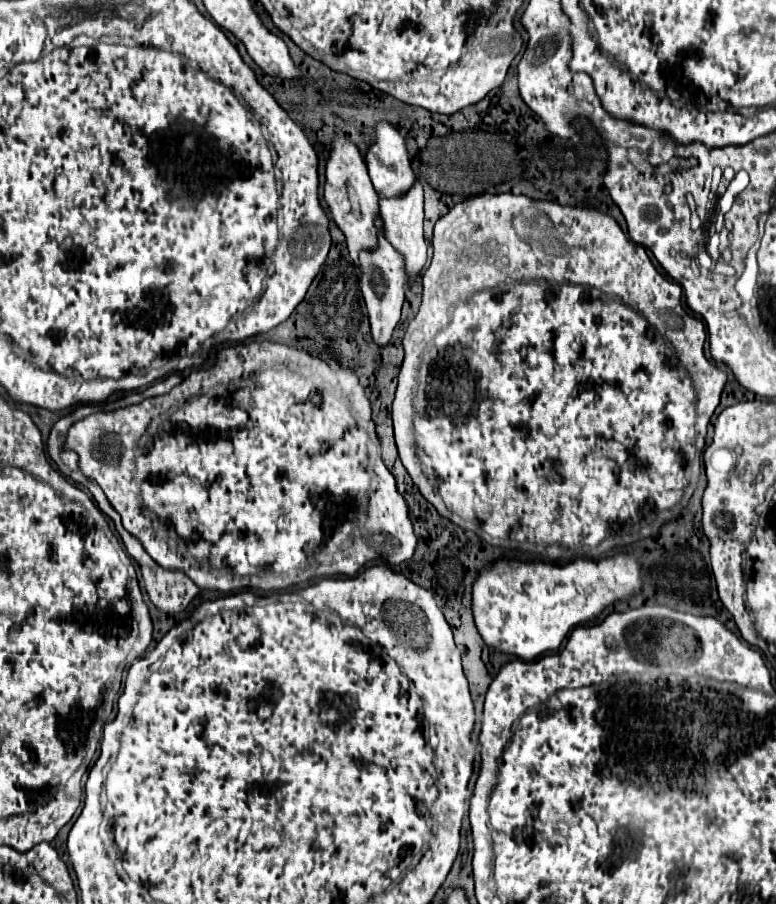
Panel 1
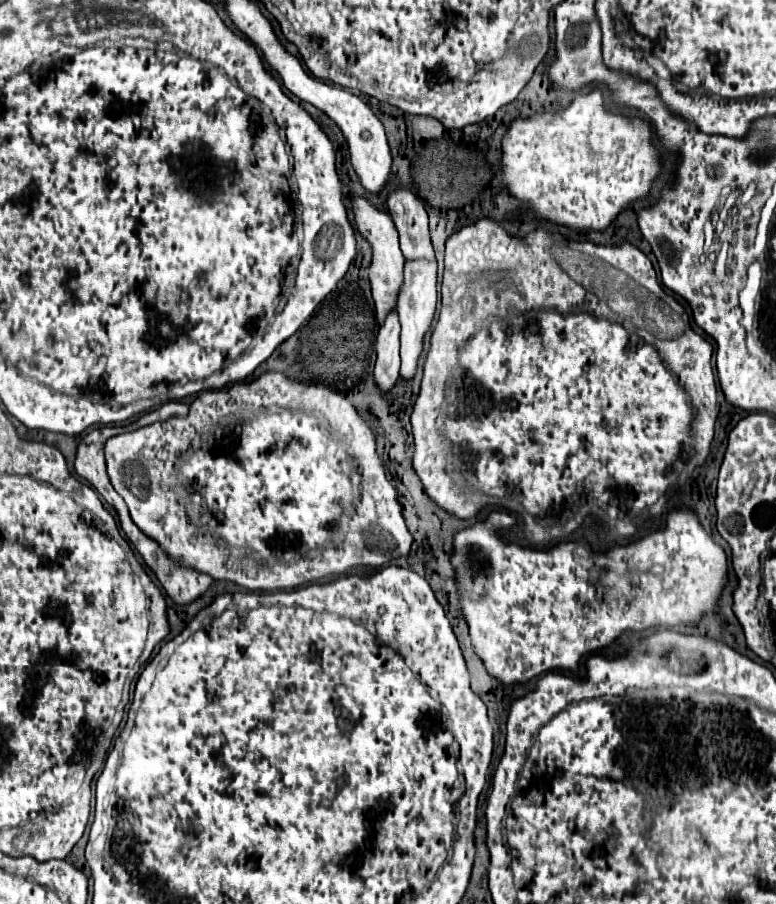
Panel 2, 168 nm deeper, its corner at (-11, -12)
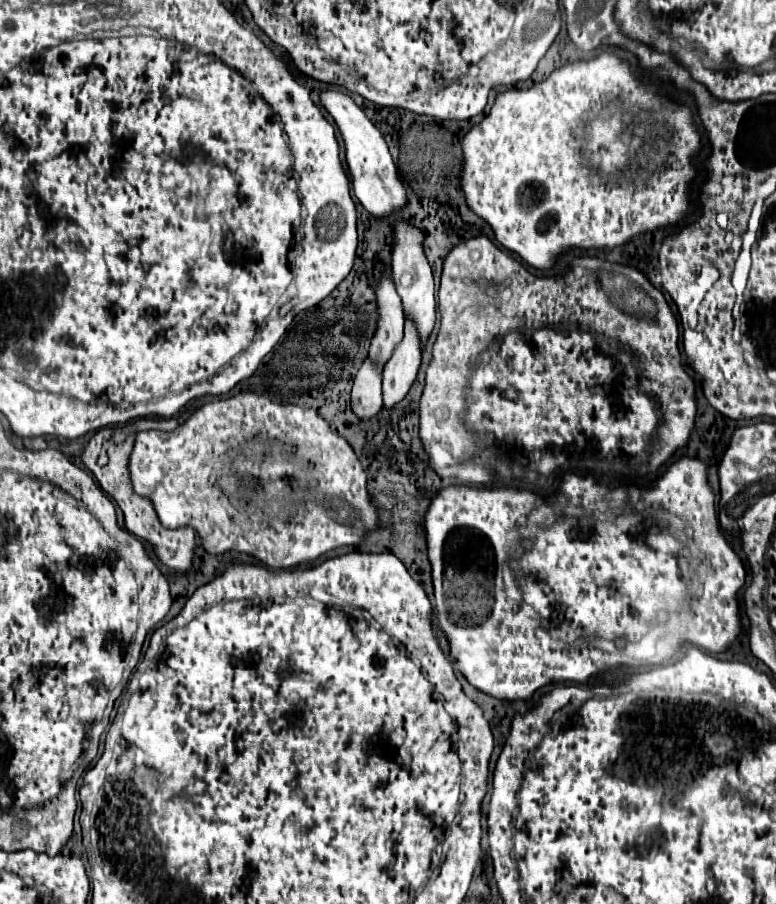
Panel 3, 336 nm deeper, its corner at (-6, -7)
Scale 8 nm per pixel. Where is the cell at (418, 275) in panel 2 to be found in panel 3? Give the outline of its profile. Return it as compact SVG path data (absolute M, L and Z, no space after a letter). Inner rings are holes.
M405 321L405 337L383 369L383 407L391 409L409 393L421 365L421 345L415 327Z

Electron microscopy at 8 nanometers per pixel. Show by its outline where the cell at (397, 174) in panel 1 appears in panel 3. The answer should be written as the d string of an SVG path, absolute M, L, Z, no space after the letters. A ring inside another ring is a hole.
M397 221L395 223L395 249L393 249L393 263L391 263L391 273L395 279L395 287L399 291L401 303L403 303L403 313L405 319L409 319L417 333L419 333L419 341L421 341L421 349L425 347L433 327L435 327L435 289L433 289L433 273L431 273L431 265L427 263L427 257L423 253L423 233L409 225L407 221Z

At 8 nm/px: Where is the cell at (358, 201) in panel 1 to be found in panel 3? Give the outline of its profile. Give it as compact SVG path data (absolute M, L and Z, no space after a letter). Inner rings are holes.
M385 269L381 275L381 283L377 287L377 301L379 301L379 323L377 333L371 341L369 359L375 359L375 365L381 369L393 355L397 343L403 339L403 323L405 323L401 299L395 291L395 283L389 269Z

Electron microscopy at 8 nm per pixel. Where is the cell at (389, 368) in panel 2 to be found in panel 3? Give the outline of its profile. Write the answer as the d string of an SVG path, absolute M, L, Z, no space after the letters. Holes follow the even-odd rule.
M367 359L353 383L351 409L359 419L371 419L381 411L381 407L381 371Z

